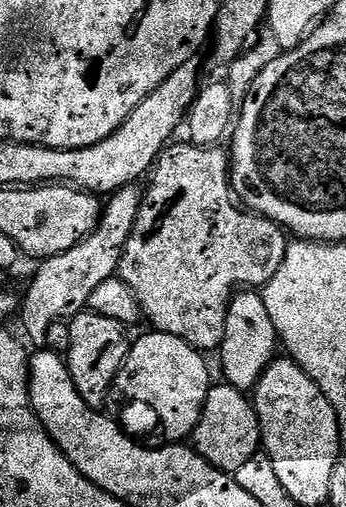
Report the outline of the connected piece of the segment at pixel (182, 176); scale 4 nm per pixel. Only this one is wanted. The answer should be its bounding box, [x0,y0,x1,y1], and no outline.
[117,142,289,354]

